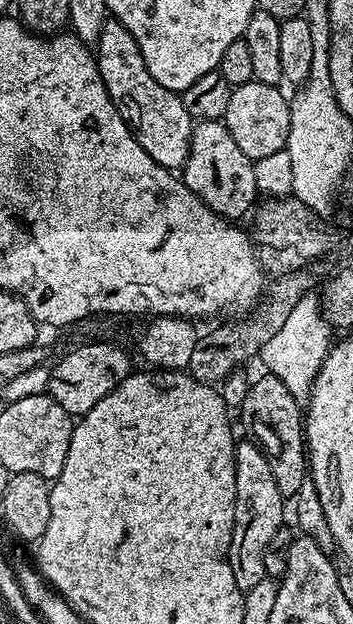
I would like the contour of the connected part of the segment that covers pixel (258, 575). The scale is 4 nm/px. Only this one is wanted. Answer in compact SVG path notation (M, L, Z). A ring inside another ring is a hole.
M250 438L240 439L235 445L235 473L237 474L237 494L229 562L233 566L233 582L237 582L240 590L247 593L253 586L257 586L257 582L268 579L265 570L265 550L269 550L269 542L273 542L273 534L277 534L284 527L282 524L285 497L281 494L281 490L277 490L277 481L273 478L273 470L269 470L269 462L265 454Z

